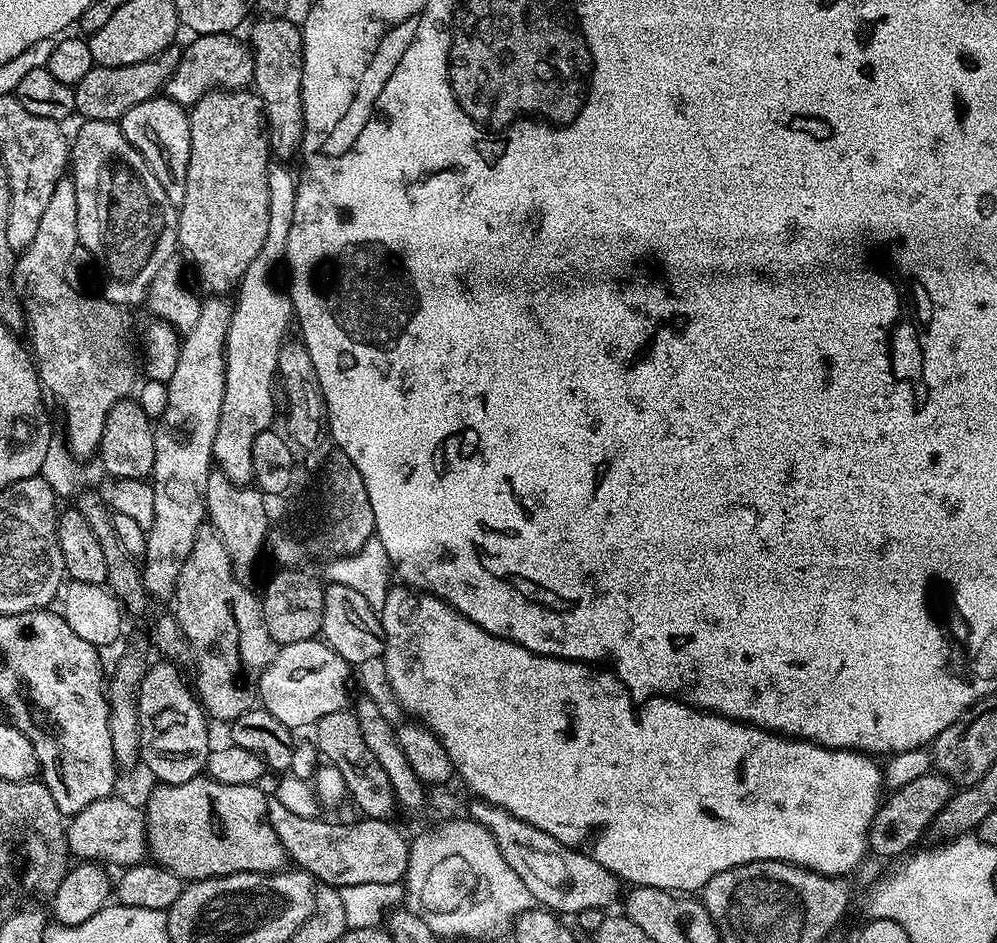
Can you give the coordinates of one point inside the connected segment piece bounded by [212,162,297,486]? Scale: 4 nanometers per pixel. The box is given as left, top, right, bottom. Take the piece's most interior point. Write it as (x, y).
(258, 327)

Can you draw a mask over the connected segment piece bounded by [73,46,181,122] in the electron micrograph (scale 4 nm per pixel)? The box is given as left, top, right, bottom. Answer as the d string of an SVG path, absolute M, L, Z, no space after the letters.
M173 46L146 58L146 62L130 62L130 66L97 64L73 87L75 115L84 120L120 121L126 110L134 110L138 102L146 102L167 89L168 80L180 61L181 49Z

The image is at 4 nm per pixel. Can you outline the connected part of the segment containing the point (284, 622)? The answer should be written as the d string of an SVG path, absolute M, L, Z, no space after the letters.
M284 566L268 580L262 592L264 625L273 645L283 646L294 642L317 639L322 632L325 585L310 573L303 572L300 566Z

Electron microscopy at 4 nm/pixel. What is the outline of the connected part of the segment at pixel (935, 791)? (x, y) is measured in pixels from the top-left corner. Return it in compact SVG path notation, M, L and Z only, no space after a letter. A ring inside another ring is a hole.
M929 774L922 778L914 778L910 786L902 786L891 793L892 796L883 801L877 808L870 822L868 846L873 853L880 856L900 856L911 853L935 822L936 816L947 806L952 796L954 785L939 774ZM918 843L918 844L916 844ZM904 852L904 853L903 853Z

